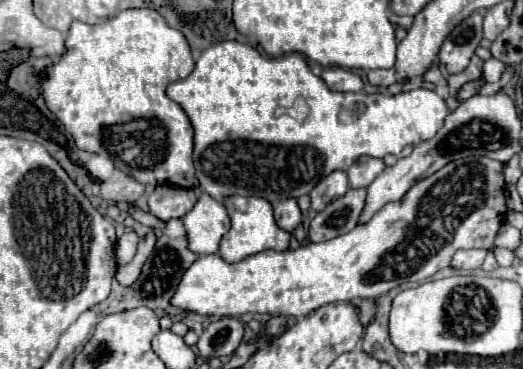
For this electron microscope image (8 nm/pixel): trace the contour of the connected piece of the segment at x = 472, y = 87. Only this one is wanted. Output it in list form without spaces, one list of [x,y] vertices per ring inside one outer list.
[[[477,77],[477,79],[473,79],[473,81],[467,81],[467,83],[459,89],[459,93],[457,93],[457,101],[465,101],[465,99],[469,99],[471,95],[479,93],[479,89],[481,89],[483,85],[485,85],[483,77]]]

